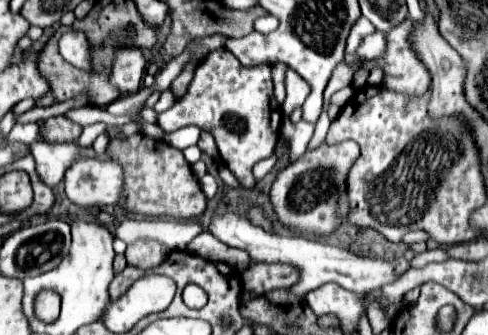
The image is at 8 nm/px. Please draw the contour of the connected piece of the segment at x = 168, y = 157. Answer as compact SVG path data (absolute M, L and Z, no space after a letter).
M138 133L112 139L108 151L112 151L114 161L124 167L126 185L120 205L126 211L140 215L170 215L176 219L196 219L204 213L206 197L180 149Z

